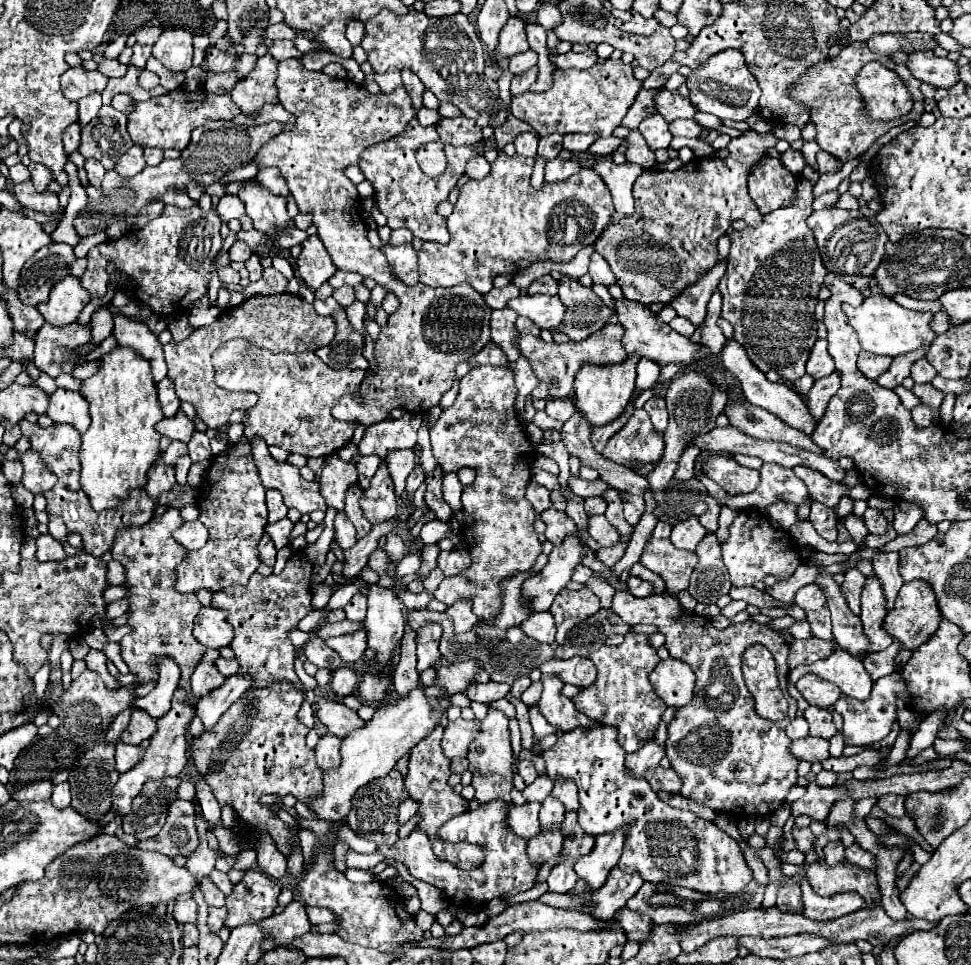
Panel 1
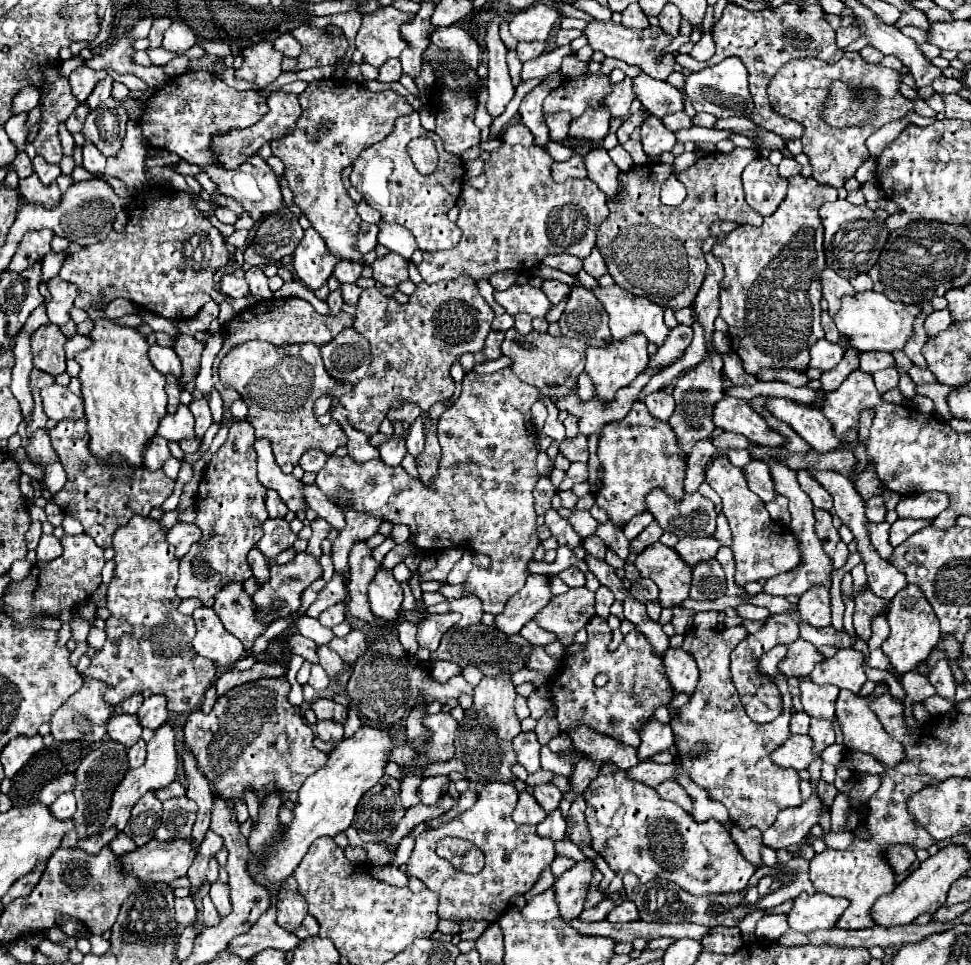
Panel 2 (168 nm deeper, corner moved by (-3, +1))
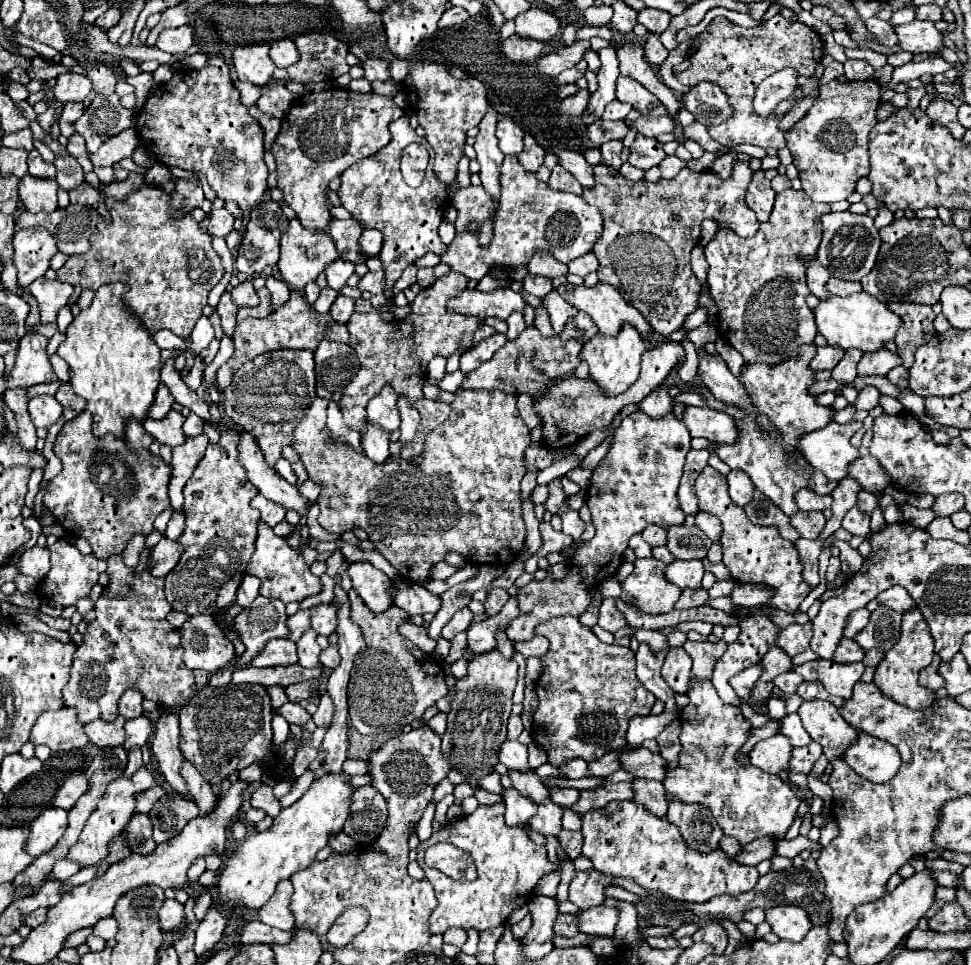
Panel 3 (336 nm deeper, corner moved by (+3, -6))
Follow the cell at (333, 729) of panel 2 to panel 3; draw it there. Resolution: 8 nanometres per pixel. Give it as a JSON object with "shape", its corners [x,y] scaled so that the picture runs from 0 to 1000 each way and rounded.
{"shape":[[[332,719],[330,721],[330,732],[327,732],[327,738],[321,742],[323,744],[323,750],[327,754],[338,754],[340,752],[340,746],[342,746],[342,740],[344,740],[344,732],[342,732],[342,725],[338,719]]]}

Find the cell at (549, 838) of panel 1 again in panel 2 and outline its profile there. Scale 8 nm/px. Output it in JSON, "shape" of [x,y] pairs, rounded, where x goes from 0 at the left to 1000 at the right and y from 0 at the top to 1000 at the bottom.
{"shape":[[[575,838],[564,842],[562,849],[554,855],[554,865],[564,867],[568,872],[579,872],[583,867],[583,851],[579,849]]]}

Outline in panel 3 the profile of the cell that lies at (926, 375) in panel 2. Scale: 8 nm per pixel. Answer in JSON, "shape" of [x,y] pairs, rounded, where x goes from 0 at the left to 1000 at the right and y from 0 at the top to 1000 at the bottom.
{"shape":[[[925,379],[925,381],[917,383],[912,392],[915,392],[919,398],[923,398],[925,402],[935,402],[935,383],[933,383],[931,379]]]}

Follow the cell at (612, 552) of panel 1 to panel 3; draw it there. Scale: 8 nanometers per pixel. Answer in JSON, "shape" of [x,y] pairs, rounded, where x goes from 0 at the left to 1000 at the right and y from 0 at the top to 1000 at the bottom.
{"shape":[[[665,545],[665,549],[661,551],[661,558],[674,568],[674,566],[684,566],[686,564],[686,549],[678,547],[678,545]]]}

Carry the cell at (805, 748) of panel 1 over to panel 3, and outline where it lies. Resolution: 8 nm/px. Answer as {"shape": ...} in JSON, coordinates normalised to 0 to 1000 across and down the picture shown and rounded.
{"shape":[[[799,761],[795,765],[783,767],[772,779],[772,792],[781,794],[791,802],[812,800],[816,773],[807,761]]]}

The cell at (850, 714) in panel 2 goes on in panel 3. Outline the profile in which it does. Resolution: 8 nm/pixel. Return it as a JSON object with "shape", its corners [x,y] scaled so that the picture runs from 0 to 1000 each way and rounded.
{"shape":[[[884,756],[884,765],[871,775],[871,781],[867,783],[867,788],[871,788],[871,792],[875,796],[880,796],[886,804],[892,806],[899,811],[911,811],[921,805],[921,802],[925,800],[929,788],[927,788],[927,781],[921,773],[917,773],[915,769],[910,767],[904,767],[896,761],[886,761]]]}

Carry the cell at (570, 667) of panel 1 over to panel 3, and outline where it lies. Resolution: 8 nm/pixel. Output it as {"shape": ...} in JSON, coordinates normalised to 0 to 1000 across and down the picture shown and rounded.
{"shape":[[[513,655],[513,674],[517,676],[519,682],[529,682],[531,674],[529,674],[529,665],[525,665],[520,655]]]}

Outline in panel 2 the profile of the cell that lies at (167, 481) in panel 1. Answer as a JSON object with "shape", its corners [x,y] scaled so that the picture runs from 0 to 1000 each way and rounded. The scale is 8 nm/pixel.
{"shape":[[[159,451],[154,457],[152,457],[152,463],[148,465],[146,469],[146,476],[148,476],[148,482],[157,488],[161,486],[167,486],[169,478],[175,474],[175,467],[173,467],[173,457],[169,457],[169,453],[163,453]]]}

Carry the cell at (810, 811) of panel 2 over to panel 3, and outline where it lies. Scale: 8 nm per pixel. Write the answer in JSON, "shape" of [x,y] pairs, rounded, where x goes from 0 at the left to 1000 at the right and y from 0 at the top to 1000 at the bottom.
{"shape":[[[781,868],[781,870],[768,875],[764,885],[758,887],[758,891],[768,897],[779,897],[781,893],[791,891],[799,885],[799,873],[801,873],[801,868]]]}

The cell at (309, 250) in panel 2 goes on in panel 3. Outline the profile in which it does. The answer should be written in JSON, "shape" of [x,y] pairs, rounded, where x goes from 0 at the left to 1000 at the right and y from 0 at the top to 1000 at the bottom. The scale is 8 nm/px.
{"shape":[[[305,226],[299,228],[299,236],[290,245],[288,255],[290,255],[290,265],[288,265],[288,272],[286,272],[288,286],[299,298],[305,298],[305,301],[313,301],[315,294],[323,292],[327,288],[327,284],[332,284],[334,278],[348,267],[346,255],[344,255],[344,251],[338,242],[311,236],[311,232]]]}

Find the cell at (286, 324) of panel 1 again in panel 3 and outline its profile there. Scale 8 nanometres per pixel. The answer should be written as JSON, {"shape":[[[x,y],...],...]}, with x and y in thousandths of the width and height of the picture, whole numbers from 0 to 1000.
{"shape":[[[301,301],[299,311],[288,317],[286,321],[278,323],[278,327],[274,330],[253,330],[251,334],[247,334],[241,342],[241,367],[239,371],[225,383],[222,390],[222,402],[229,406],[237,394],[239,388],[255,373],[280,365],[280,363],[290,363],[290,361],[303,361],[303,363],[325,363],[325,359],[332,352],[344,352],[344,354],[358,354],[358,340],[356,336],[350,334],[342,334],[340,325],[319,325],[319,317],[313,311],[313,307],[307,301]]]}

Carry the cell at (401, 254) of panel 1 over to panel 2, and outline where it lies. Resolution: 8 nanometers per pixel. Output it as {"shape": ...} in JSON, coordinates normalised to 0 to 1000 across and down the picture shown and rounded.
{"shape":[[[400,262],[395,268],[387,268],[383,273],[383,281],[383,287],[398,297],[408,297],[420,289],[420,273],[408,262]]]}

